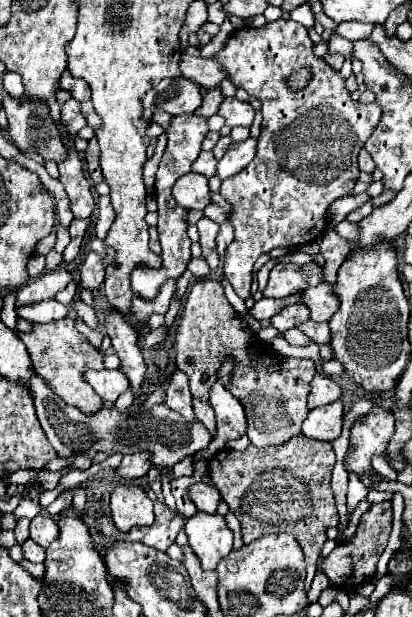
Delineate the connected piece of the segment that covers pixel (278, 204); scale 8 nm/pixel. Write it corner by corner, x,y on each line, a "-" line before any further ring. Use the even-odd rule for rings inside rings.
280,17
278,21
266,23
264,27
236,29
228,37
226,45
216,55
212,55
212,59
218,61
218,65
226,71
226,77
236,87
246,89
252,97
262,101
264,119
262,133
256,145
256,157
244,171
230,179
224,179
220,187
220,195
232,205
228,221
234,227
234,241
226,249
224,275
238,293
238,297
248,299
252,283
252,265
258,259
258,255
268,253
274,247
298,247
322,235
330,203
338,197
348,195
358,179
358,151
364,147
366,139
378,125
382,109
376,103
364,105
360,101
354,101
346,91
340,73
332,69
324,59
312,53
312,39
306,27
292,19
-
300,69
310,71
308,85
300,91
290,91
288,79

